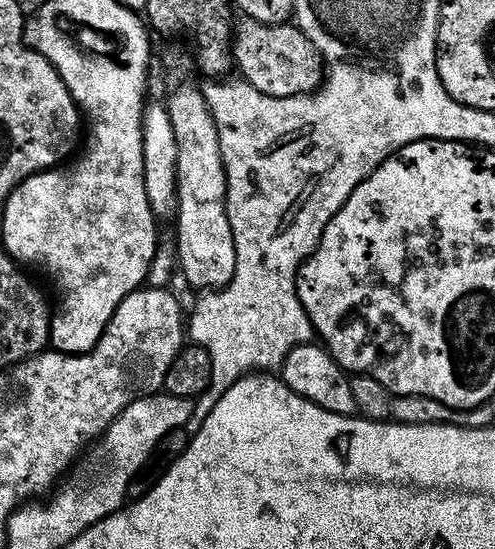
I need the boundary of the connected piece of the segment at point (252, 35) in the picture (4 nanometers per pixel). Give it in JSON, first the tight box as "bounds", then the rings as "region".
{"bounds":[231,17,323,97],"region":[[[244,17],[236,20],[231,35],[235,71],[244,82],[257,90],[260,95],[291,97],[308,95],[320,88],[323,82],[321,54],[311,45],[292,22],[260,23]]]}

